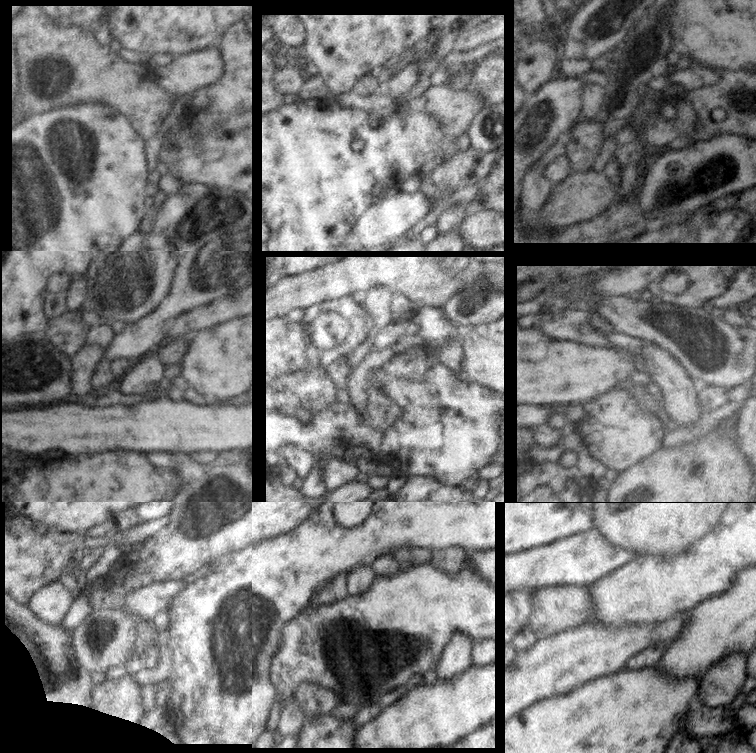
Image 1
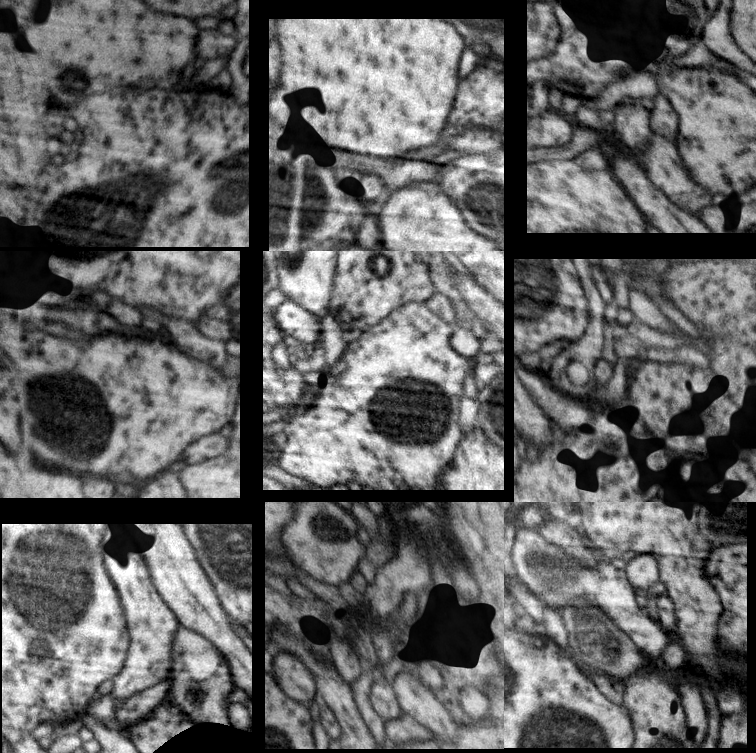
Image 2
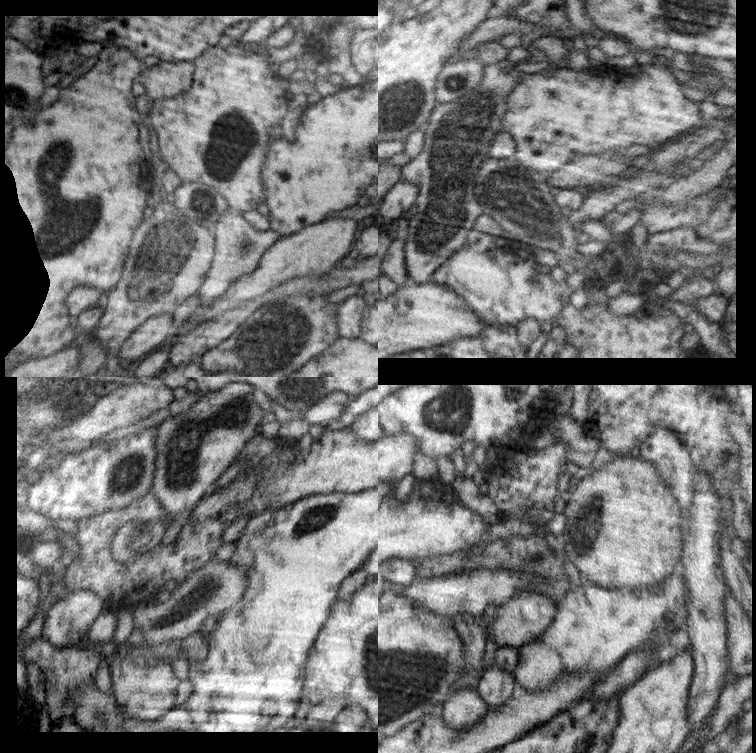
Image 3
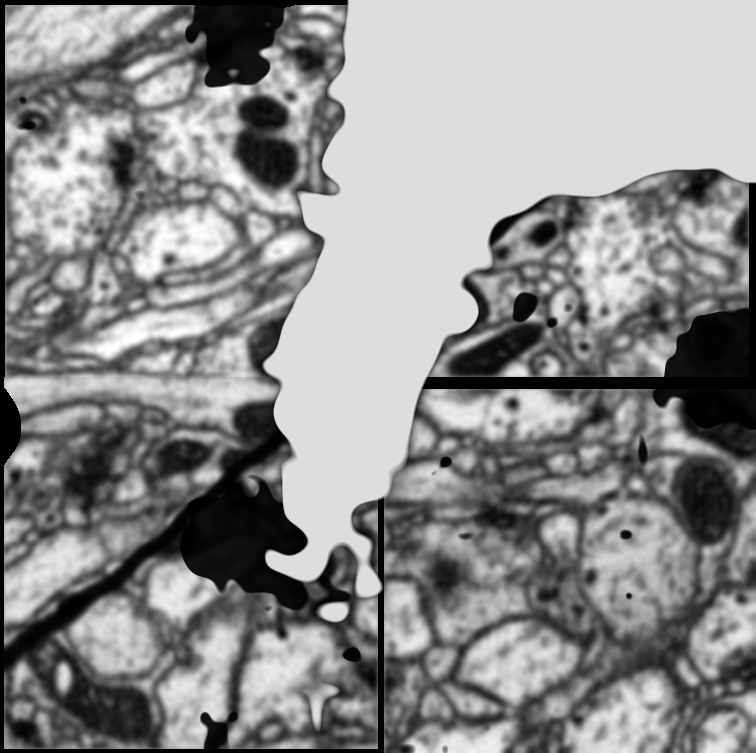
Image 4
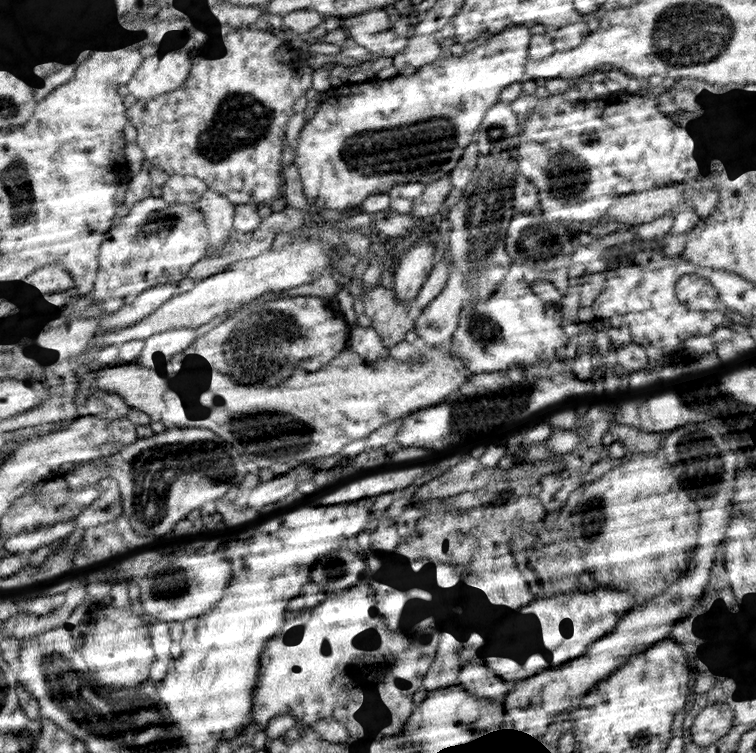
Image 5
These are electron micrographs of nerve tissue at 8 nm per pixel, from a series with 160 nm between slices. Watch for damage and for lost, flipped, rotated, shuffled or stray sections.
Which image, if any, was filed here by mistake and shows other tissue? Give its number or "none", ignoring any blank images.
2

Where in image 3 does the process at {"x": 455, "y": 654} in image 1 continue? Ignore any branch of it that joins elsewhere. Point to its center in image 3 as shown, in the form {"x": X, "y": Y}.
{"x": 465, "y": 709}

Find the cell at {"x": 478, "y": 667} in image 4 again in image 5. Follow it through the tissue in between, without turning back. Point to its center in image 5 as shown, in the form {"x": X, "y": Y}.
{"x": 547, "y": 634}

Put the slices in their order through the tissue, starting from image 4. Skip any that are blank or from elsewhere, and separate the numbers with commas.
4, 5, 3, 1

